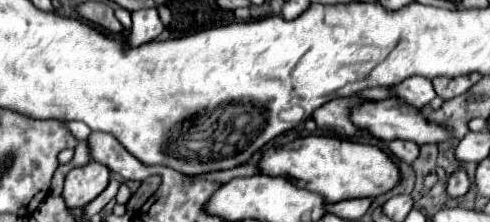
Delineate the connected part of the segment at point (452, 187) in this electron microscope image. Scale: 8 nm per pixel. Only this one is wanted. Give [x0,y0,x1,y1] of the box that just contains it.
[447,168,471,198]

